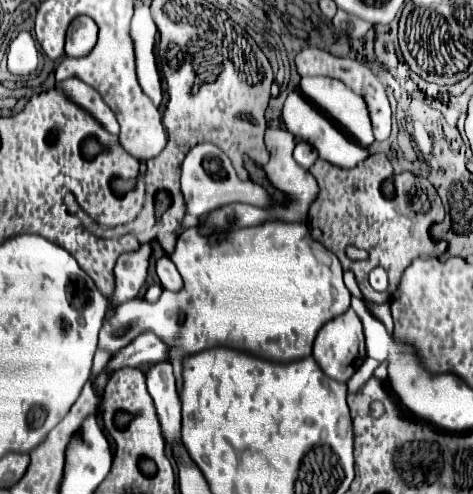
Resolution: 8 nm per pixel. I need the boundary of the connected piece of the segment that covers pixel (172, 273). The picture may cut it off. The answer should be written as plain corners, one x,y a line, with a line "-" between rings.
162,256
156,260
156,274
158,274
158,278
166,290
174,290
174,292
180,290
180,286
182,286
180,272
168,256

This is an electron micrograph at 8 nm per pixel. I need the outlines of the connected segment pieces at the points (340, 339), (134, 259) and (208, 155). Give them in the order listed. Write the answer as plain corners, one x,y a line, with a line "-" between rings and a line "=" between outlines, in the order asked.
348,308
340,316
332,318
330,322
326,322
320,328
316,342
314,342
314,360
324,370
324,374
336,382
348,382
352,378
352,374
360,368
360,364
366,360
362,322
352,308
=
142,244
140,250
132,254
122,254
116,262
116,290
112,296
112,304
134,300
140,292
140,286
146,282
150,258
150,244
=
212,142
196,144
186,154
186,158
182,162
182,194
186,198
188,212
186,212
184,226
180,228
180,232
198,226
198,216
202,216
206,212
212,212
220,206
232,204
232,202
246,202
246,204
252,204
252,206
258,206
258,208
264,208
264,210
268,206
274,206
274,200
268,194
268,190
262,188
260,184
252,182
252,180
242,182
236,176
236,170
234,170
230,158
218,146
214,146

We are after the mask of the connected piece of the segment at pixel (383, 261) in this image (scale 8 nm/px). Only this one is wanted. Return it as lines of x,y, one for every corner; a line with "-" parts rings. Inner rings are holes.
370,154
364,162
354,166
354,170
338,168
330,162
316,160
310,166
310,174
318,182
318,198
312,202
308,210
308,222
310,222
310,234
320,240
330,252
338,256
344,270
354,272
356,282
360,286
360,292
364,298
368,298
374,304
384,304
390,300
394,290
398,288
398,282
406,270
406,266
420,256
432,256
438,250
438,244
430,238
430,226
434,222
444,220
444,208
428,208
424,212
418,212
412,208
412,190
416,188
416,176
410,172
398,174
396,180
396,196
386,198
380,190
382,182
392,176
392,164
386,158
386,154
-
348,244
354,244
368,252
368,260
354,262
346,258
344,248
-
382,266
388,272
388,290
376,292
368,284
368,274
372,268

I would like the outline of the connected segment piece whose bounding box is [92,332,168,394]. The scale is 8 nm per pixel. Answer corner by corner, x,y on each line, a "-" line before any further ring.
142,332
128,346
120,348
116,354
112,354
108,368
92,380
92,386
98,394
102,394
110,374
114,374
116,370
120,370
124,366
138,368
140,364
160,362
160,360
168,360
168,348
162,344
162,340
154,332

